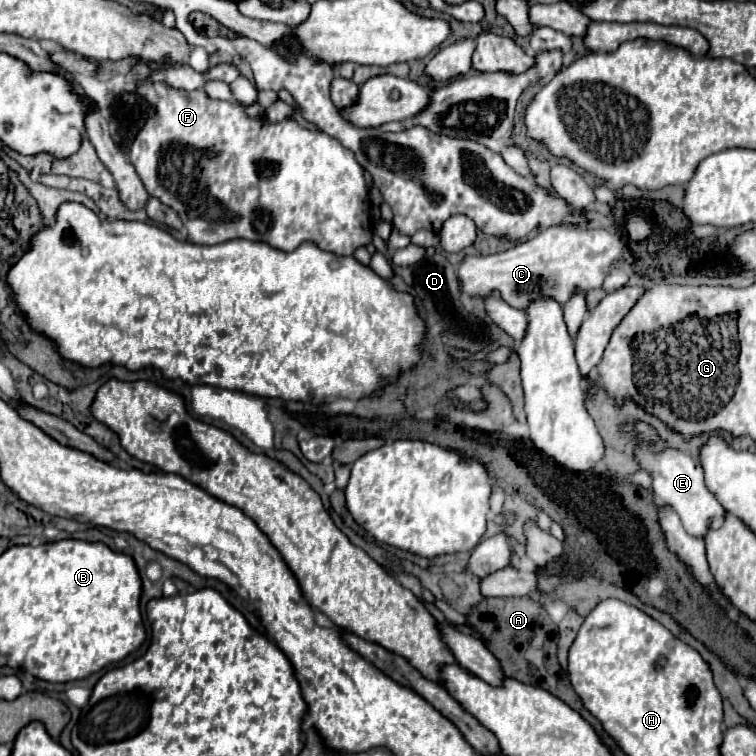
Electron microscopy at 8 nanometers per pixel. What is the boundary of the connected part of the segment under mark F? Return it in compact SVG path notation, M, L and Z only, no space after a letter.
M145 82L145 84L137 86L137 92L157 108L157 114L155 114L155 118L145 122L145 126L141 128L141 132L133 140L131 162L137 170L137 174L141 176L141 182L145 184L147 192L151 196L159 198L163 204L167 204L167 206L171 206L173 210L179 212L179 216L183 220L183 226L189 232L189 242L193 242L193 244L221 244L221 242L229 242L229 240L235 240L235 238L245 238L245 240L265 242L265 244L269 244L277 250L283 250L283 252L293 252L303 242L313 242L321 250L333 252L337 256L353 256L357 248L369 246L373 242L373 222L371 222L371 214L369 214L371 204L369 204L369 198L367 198L367 182L363 178L363 168L357 164L353 152L343 148L335 138L327 136L321 130L317 130L317 132L301 130L295 120L283 120L279 124L271 124L267 118L261 118L261 120L247 118L247 114L243 110L243 104L211 100L211 98L207 98L207 94L201 88L197 88L193 92L187 92L187 90L179 90L179 88L161 84L161 82Z

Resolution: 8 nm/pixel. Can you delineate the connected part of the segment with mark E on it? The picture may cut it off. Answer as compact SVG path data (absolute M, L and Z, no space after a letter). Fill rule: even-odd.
M649 446L639 448L637 462L641 464L643 470L647 470L653 476L655 502L671 506L671 510L679 514L685 530L691 536L703 540L709 530L721 528L727 510L721 506L721 502L717 502L717 498L713 498L713 494L709 494L709 488L705 486L705 474L699 462L677 450L663 450L661 454L653 454Z

